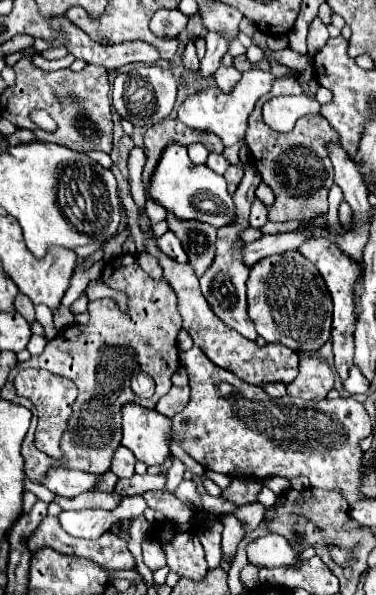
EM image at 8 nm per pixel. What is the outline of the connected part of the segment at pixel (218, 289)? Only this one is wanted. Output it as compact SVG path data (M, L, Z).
M239 225L239 229L219 229L215 259L213 259L211 267L201 277L201 291L203 291L203 297L207 299L207 303L211 305L213 313L217 313L217 317L223 323L231 325L245 339L255 341L257 333L255 333L255 327L251 325L251 321L247 317L247 297L245 297L245 281L249 277L249 267L245 267L243 261L239 261L241 251L233 249L233 241L239 239L239 233L243 229L247 229L247 225Z

